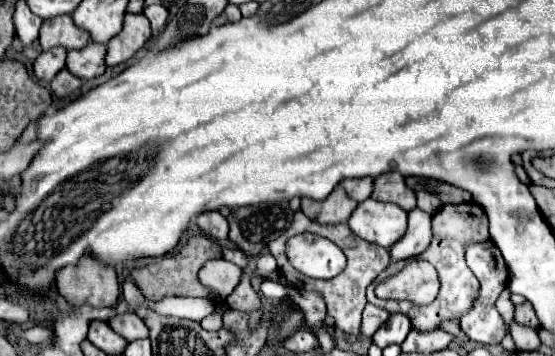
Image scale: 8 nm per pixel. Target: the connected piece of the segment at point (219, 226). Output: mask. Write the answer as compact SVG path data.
M207 212L197 218L197 226L217 242L225 242L229 236L229 224L219 212Z

